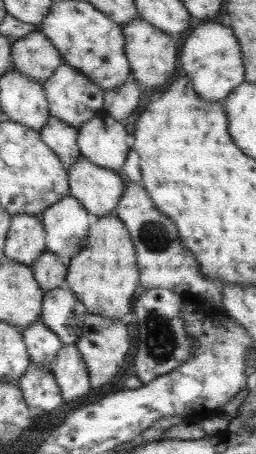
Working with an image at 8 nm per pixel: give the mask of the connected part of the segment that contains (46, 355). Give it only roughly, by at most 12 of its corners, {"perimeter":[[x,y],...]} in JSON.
{"perimeter":[[41,316],[20,332],[29,363],[50,367],[61,343]]}

